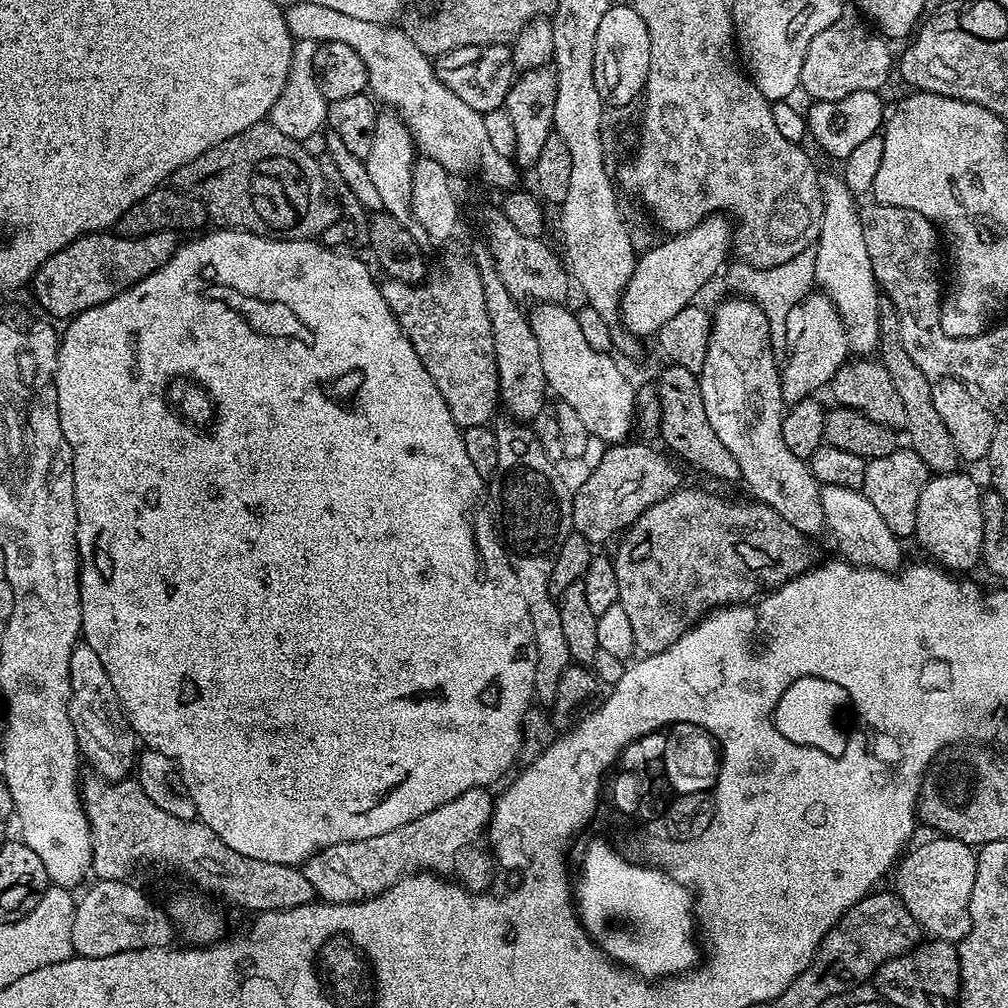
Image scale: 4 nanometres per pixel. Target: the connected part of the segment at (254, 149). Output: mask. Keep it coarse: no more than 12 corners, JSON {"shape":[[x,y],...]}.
{"shape":[[261,122],[170,184],[209,221],[316,240],[342,216],[317,157]]}

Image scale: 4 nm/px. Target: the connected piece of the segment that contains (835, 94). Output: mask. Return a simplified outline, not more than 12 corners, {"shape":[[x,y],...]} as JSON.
{"shape":[[841,18],[806,46],[813,101],[883,89],[894,52]]}

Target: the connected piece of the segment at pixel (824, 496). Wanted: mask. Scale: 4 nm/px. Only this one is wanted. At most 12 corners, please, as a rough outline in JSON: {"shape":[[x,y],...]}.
{"shape":[[825,484],[827,531],[848,563],[896,572],[901,537],[863,491]]}

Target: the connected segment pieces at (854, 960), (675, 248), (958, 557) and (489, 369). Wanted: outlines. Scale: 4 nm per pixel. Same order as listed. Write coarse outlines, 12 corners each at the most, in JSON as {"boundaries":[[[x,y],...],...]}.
{"boundaries":[[[895,891],[850,906],[792,992],[838,994],[922,929]],[[719,215],[639,253],[623,327],[655,337],[725,267]],[[936,474],[918,498],[917,540],[939,567],[981,563],[981,485]],[[475,263],[380,284],[461,430],[498,412]]]}

